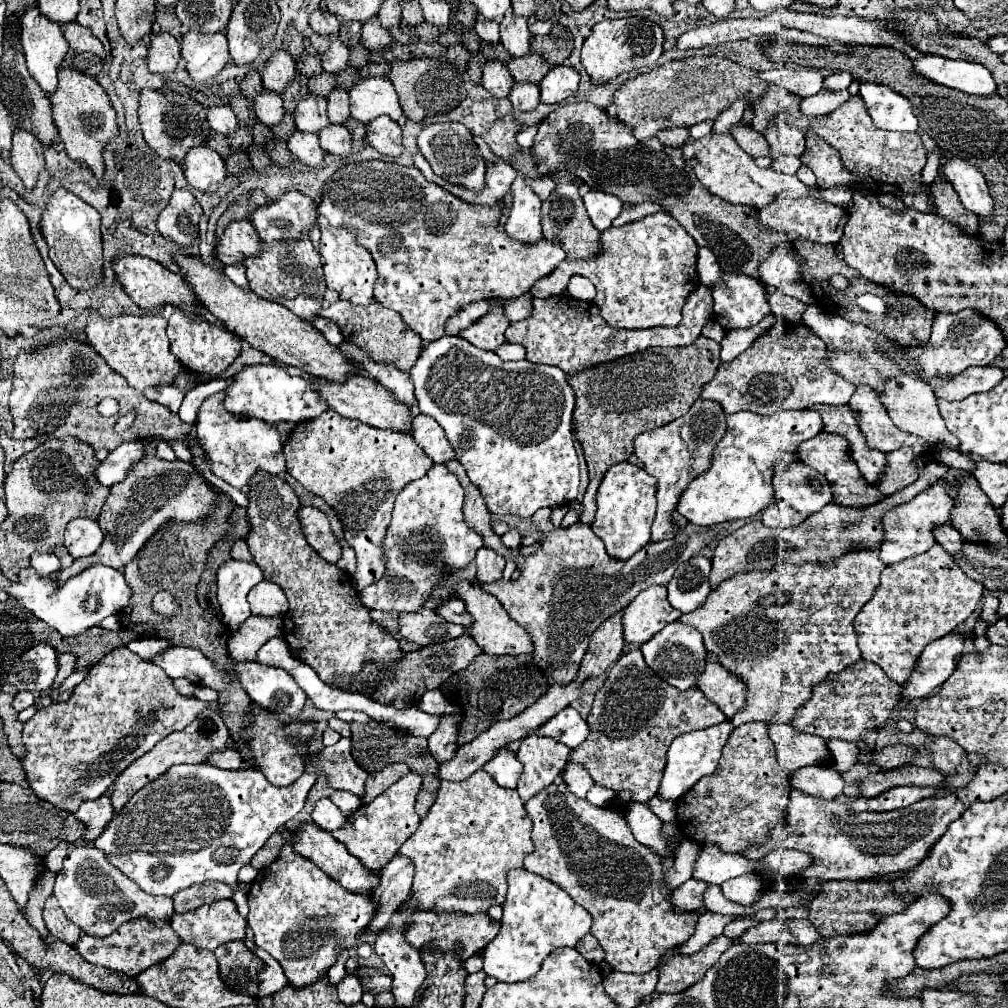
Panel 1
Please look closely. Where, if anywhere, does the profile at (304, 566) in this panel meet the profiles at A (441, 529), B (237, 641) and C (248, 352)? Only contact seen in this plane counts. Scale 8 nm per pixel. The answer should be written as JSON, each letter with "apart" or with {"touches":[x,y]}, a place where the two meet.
{"A":{"touches":[362,602]},"B":{"touches":[283,625]},"C":"apart"}

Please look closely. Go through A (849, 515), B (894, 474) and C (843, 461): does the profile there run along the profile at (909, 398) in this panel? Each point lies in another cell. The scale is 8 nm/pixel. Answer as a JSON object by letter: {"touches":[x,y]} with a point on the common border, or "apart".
{"A":"apart","B":"apart","C":"apart"}

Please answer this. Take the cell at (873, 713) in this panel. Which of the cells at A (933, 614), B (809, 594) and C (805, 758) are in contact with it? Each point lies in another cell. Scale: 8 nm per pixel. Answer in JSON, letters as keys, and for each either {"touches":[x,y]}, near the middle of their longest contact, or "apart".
{"A":{"touches":[882,669]},"B":{"touches":[819,683]},"C":{"touches":[807,733]}}

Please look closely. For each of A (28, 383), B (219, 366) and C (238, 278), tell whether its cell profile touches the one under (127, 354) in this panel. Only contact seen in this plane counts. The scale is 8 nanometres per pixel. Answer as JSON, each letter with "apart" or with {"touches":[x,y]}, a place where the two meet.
{"A":{"touches":[112,368]},"B":{"touches":[170,350]},"C":"apart"}

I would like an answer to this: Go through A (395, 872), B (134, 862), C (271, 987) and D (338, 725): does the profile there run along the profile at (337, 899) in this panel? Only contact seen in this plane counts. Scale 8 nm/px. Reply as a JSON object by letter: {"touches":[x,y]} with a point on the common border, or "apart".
{"A":{"touches":[374,911]},"B":{"touches":[248,905]},"C":{"touches":[276,961]},"D":"apart"}

